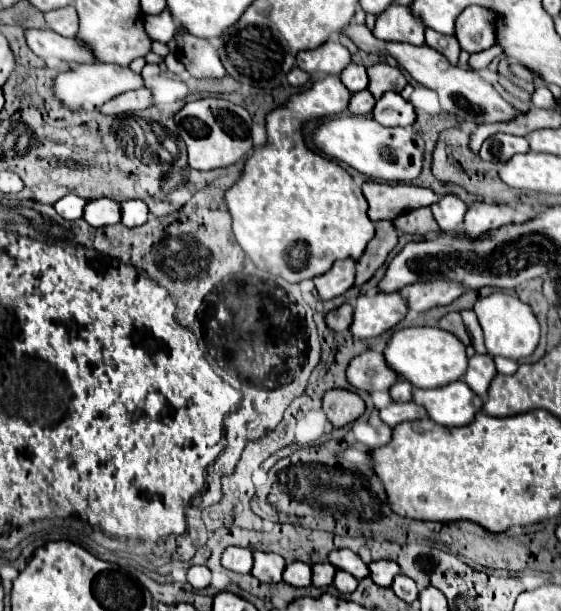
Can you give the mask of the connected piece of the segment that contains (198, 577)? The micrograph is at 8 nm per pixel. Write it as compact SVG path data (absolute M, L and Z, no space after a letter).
M191 566L187 572L187 582L197 590L207 588L211 584L211 570L207 566Z

